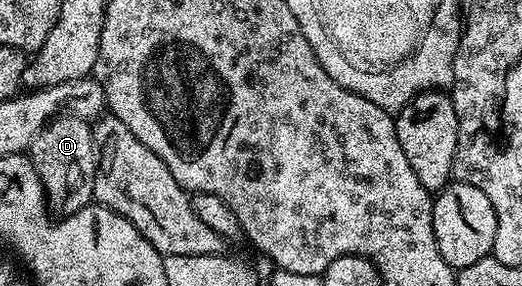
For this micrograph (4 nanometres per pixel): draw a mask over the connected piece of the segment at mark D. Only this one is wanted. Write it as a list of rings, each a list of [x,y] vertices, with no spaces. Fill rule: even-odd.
[[[59,115],[56,119],[50,119],[35,137],[27,154],[33,161],[33,168],[39,173],[48,210],[54,216],[73,215],[94,202],[97,144],[93,141],[90,120],[74,115]]]

